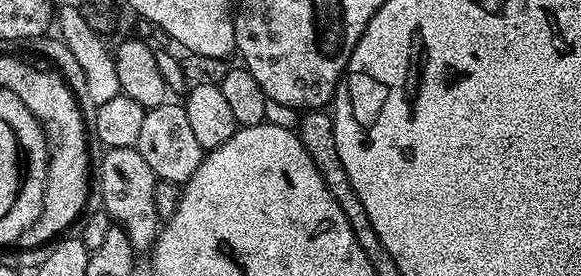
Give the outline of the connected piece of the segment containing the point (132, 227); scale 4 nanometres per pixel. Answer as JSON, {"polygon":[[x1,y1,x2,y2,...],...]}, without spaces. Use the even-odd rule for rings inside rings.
{"polygon":[[111,147,105,154,102,164,96,167,96,183,98,179,98,191,102,194,101,206,110,214,111,220,128,233,128,241,132,241,135,252,149,252,160,230,154,200,156,180,152,169,148,169,148,161,140,157,137,147]]}

